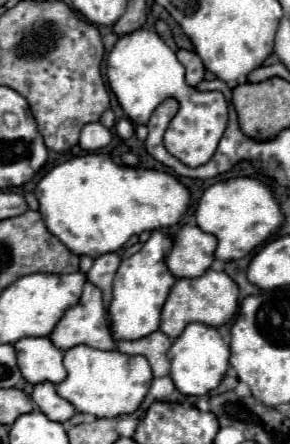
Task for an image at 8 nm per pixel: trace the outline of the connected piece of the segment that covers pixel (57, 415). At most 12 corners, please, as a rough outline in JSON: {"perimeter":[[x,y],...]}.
{"perimeter":[[55,383],[35,385],[31,399],[51,421],[65,423],[75,407]]}

